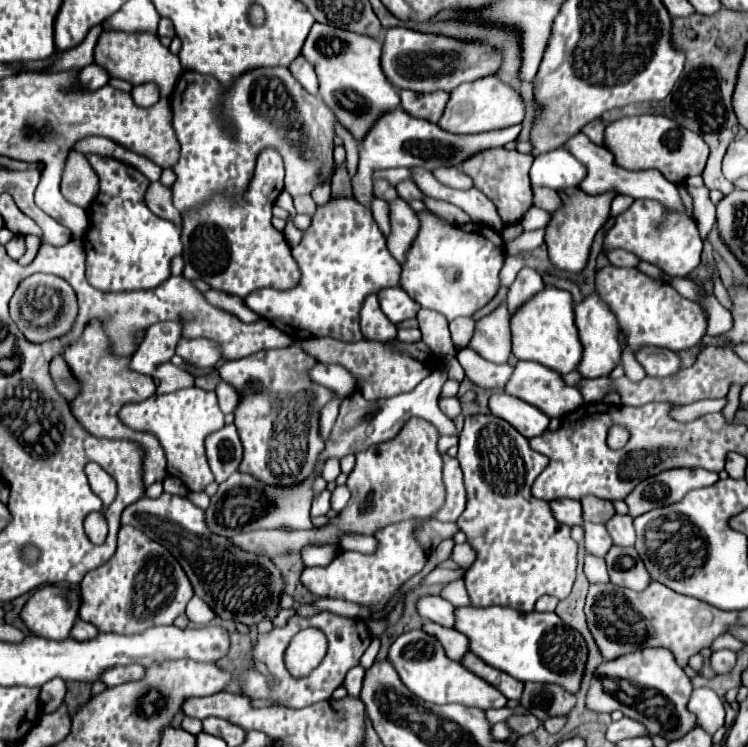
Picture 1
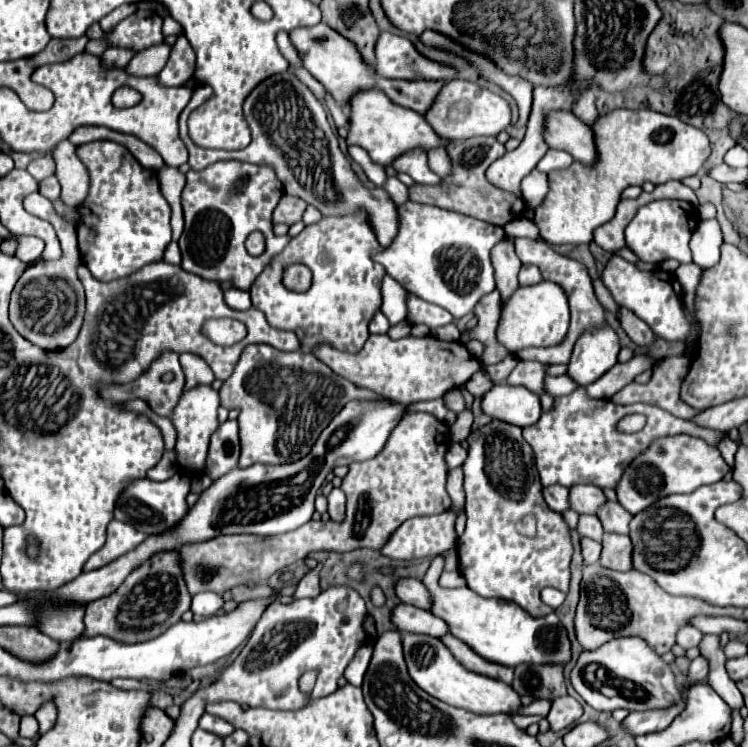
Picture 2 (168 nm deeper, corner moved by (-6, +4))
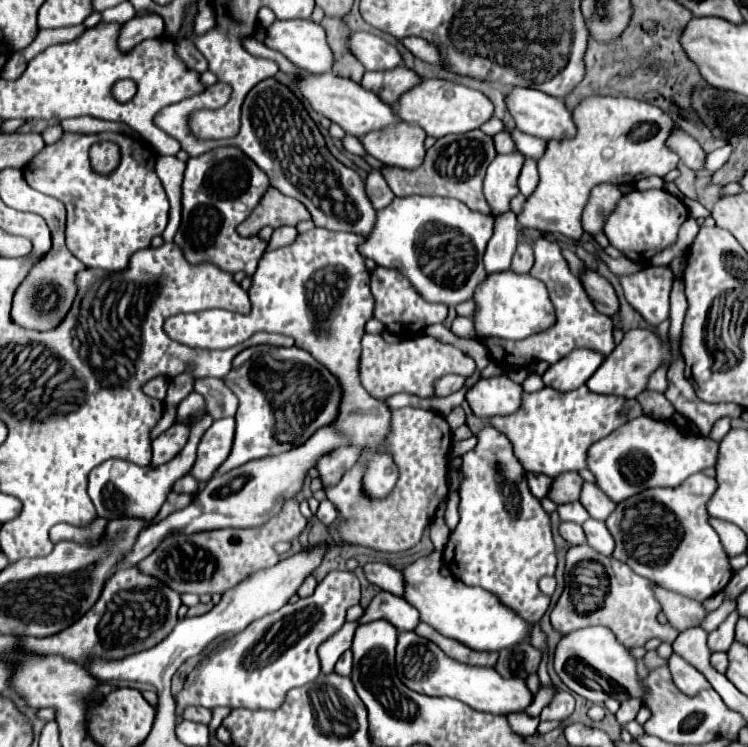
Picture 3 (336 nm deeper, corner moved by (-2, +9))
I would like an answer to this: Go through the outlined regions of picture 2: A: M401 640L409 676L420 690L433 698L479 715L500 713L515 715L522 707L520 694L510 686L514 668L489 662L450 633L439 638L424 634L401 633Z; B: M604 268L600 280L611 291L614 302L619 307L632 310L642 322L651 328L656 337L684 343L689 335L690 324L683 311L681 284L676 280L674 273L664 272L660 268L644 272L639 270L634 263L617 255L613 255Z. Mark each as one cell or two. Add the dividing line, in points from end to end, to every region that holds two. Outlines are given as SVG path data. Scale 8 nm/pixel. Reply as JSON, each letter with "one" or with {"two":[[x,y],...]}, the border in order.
{"A":{"two":[[439,638],[460,665],[472,672],[494,677],[509,685]]},"B":"one"}

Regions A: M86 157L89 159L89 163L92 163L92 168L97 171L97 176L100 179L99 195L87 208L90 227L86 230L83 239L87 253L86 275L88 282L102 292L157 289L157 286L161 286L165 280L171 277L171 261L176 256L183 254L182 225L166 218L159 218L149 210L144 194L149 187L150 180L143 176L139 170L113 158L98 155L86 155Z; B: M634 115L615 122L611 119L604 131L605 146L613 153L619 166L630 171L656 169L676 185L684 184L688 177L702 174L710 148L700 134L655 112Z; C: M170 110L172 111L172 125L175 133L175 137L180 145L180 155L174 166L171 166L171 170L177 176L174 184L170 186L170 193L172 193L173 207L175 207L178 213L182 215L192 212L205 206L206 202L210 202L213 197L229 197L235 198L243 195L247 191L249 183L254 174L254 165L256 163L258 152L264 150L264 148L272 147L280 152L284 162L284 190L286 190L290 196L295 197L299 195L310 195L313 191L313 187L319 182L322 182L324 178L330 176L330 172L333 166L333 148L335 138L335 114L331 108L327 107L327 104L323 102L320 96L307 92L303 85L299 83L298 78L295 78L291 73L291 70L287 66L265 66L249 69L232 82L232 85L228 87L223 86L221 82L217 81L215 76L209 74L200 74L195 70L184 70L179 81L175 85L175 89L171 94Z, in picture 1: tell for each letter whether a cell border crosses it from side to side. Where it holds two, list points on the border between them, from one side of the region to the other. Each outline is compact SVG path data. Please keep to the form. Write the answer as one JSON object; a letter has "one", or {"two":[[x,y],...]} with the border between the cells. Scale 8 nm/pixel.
{"A":"one","B":"one","C":"one"}

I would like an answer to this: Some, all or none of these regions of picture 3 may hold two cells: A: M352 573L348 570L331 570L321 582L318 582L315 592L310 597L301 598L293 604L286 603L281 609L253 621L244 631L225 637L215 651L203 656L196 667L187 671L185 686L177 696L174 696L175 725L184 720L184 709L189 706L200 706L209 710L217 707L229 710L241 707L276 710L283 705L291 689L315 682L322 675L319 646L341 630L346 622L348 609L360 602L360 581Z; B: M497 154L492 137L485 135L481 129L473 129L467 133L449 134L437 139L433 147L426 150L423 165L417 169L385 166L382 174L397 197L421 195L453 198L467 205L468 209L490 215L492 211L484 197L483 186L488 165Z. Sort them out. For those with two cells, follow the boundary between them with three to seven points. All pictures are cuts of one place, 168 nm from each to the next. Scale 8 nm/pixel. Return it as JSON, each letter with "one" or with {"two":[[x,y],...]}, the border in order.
{"A":"one","B":"one"}

